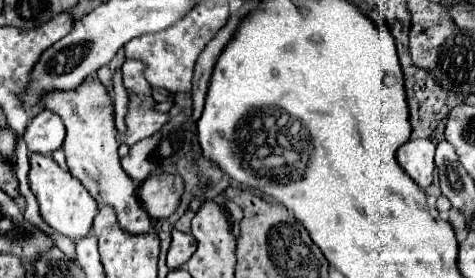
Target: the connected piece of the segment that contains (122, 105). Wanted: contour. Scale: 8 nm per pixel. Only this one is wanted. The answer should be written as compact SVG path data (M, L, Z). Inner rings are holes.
M120 69L113 76L113 90L116 120L126 120L126 116L128 116L128 94L126 94L126 88L123 86Z

